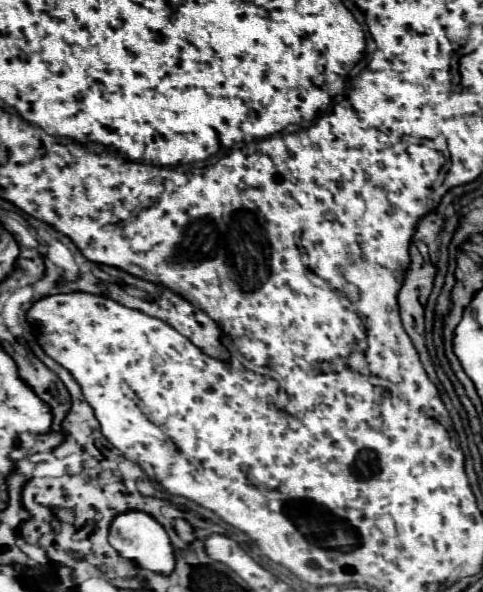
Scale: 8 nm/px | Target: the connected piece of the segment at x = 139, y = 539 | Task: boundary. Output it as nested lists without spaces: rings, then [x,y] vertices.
[[[129,511],[129,513],[117,515],[111,523],[111,529],[109,529],[109,543],[119,555],[123,555],[125,559],[133,561],[135,565],[139,565],[143,569],[155,571],[159,575],[171,575],[171,571],[175,569],[175,551],[169,541],[169,535],[147,513]]]

